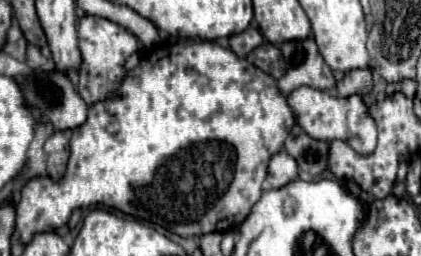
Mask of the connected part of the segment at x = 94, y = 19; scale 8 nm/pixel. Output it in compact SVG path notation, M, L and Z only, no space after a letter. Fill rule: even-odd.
M82 16L78 22L78 36L80 36L80 50L82 50L82 66L78 70L80 82L78 82L78 94L84 98L88 106L112 98L114 92L120 88L122 80L126 78L124 64L126 60L140 48L140 42L134 34L130 34L126 28L100 18L100 16Z

